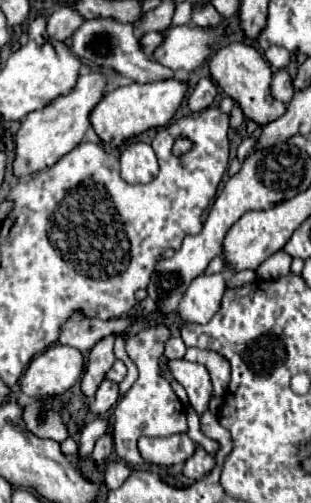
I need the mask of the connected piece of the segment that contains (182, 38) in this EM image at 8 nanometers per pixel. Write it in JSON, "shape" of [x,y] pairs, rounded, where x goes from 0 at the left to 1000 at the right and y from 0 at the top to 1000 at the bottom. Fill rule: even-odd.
{"shape":[[[720,44],[675,60],[637,52],[566,52],[502,95],[495,119],[559,143],[617,143],[675,111],[682,87],[720,64],[720,56]]]}

